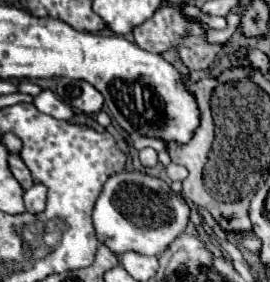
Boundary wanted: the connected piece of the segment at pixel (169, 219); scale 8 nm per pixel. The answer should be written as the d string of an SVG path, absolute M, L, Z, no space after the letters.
M122 171L112 175L106 181L94 207L96 237L116 255L122 255L126 251L136 251L142 255L158 257L186 229L188 219L190 219L190 207L186 205L180 193L174 195L170 185L166 185L162 179L138 171Z

